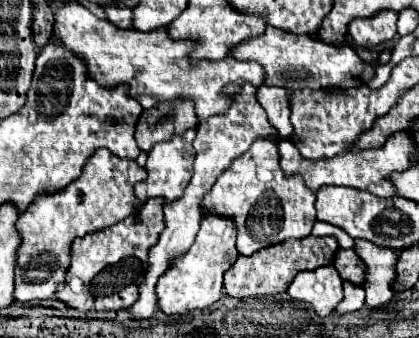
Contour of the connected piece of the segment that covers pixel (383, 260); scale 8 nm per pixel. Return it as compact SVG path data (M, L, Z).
M356 240L354 250L366 264L366 306L372 310L386 306L394 296L394 292L390 292L390 280L394 280L394 264L398 254L390 248L374 246L368 240Z

